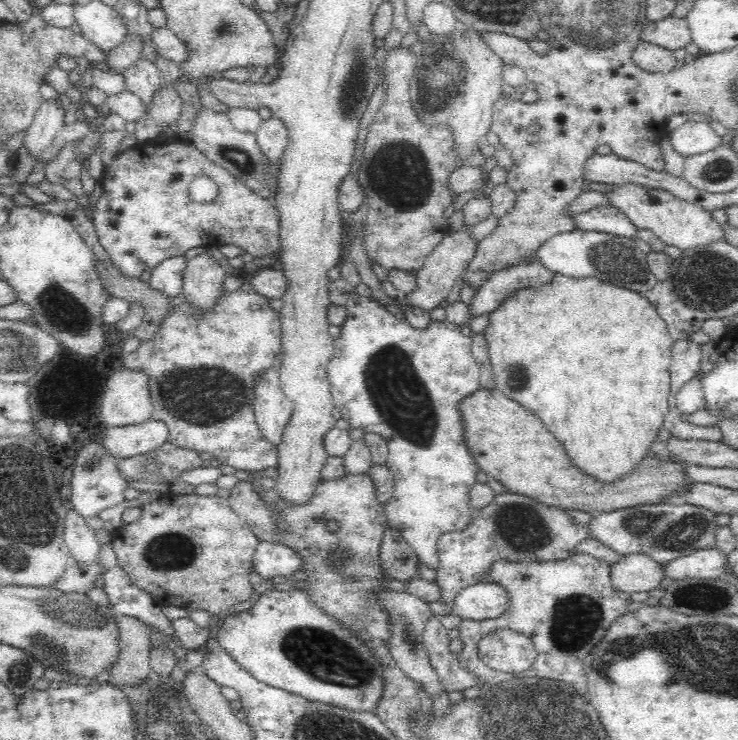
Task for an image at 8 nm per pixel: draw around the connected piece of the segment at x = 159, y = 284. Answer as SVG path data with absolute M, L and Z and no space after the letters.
M184 254L162 260L152 270L149 284L153 288L172 295L172 297L178 297L179 294L184 292L184 274L186 274L188 262L189 260L185 258Z

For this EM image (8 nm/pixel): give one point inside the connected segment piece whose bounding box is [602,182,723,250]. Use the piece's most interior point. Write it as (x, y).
(680, 224)

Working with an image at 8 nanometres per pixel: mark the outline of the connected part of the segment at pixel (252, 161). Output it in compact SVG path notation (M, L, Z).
M203 108L187 137L189 142L194 143L198 150L210 159L210 162L226 169L260 198L270 202L276 200L281 176L280 160L273 160L265 154L258 144L255 133L240 132L234 128L227 114L215 113L212 109Z

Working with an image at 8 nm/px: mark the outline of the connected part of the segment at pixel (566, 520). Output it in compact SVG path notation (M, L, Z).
M502 493L496 495L493 501L480 509L478 518L468 529L461 533L443 534L437 544L437 553L441 560L441 569L436 571L435 582L441 588L441 599L450 602L459 590L478 583L478 574L488 566L496 556L510 559L530 559L538 561L556 561L572 556L576 553L576 545L587 537L586 527L569 517L565 510L549 507L533 499L516 493Z

